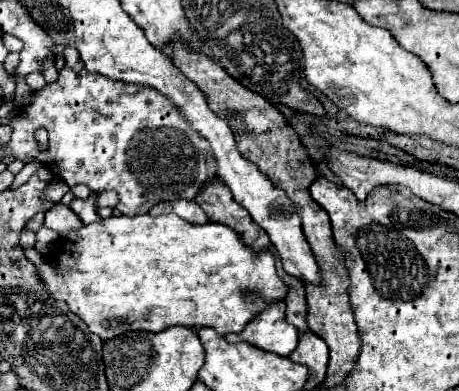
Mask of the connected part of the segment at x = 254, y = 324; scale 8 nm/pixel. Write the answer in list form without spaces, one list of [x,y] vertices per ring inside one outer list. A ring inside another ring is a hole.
[[[284,301],[270,305],[256,319],[252,319],[240,333],[230,333],[230,343],[250,343],[264,351],[288,357],[298,345],[300,333],[284,319]]]

